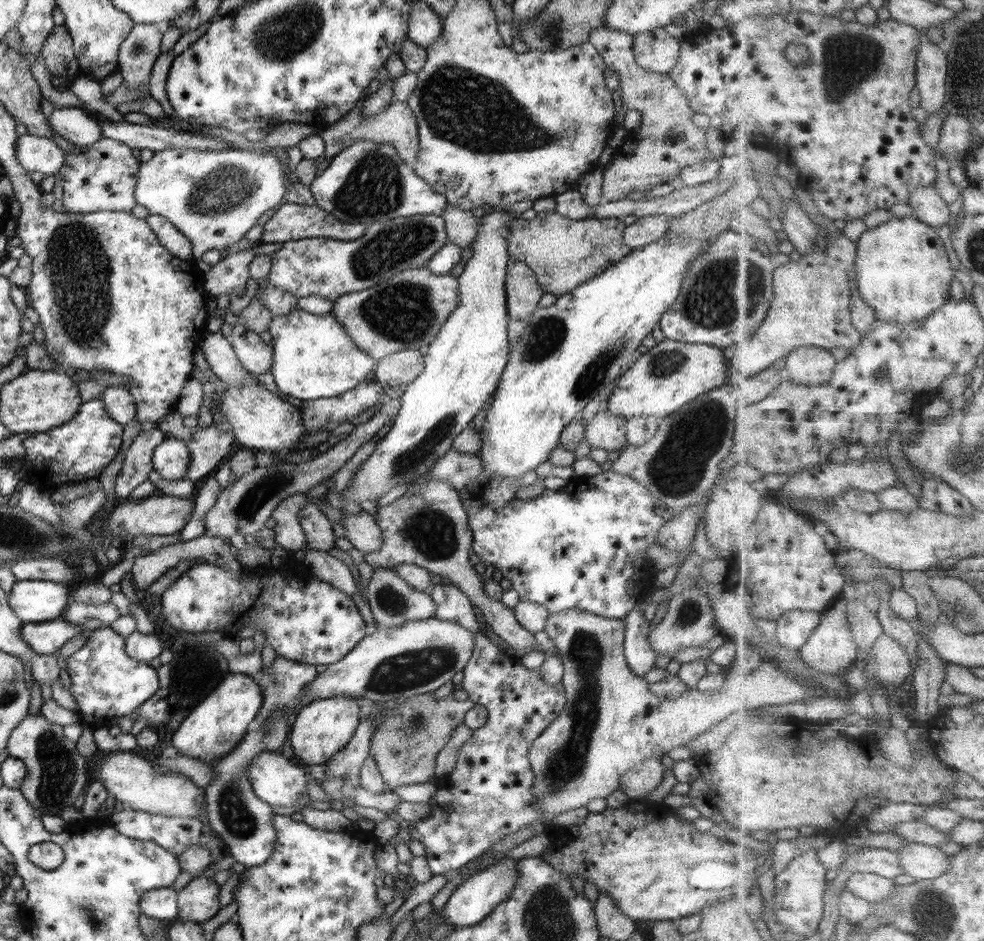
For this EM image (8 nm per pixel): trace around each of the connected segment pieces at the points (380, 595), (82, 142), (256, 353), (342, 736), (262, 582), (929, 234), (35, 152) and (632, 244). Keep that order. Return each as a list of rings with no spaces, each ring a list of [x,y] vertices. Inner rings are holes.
[[[374,567],[368,584],[367,602],[377,622],[376,628],[392,628],[408,621],[429,619],[436,614],[436,606],[430,594],[410,586],[392,567]]]
[[[58,107],[50,114],[50,126],[62,138],[79,147],[93,145],[102,137],[100,124],[82,107]]]
[[[236,323],[227,339],[246,370],[258,376],[269,370],[272,372],[273,348],[259,334]]]
[[[344,696],[317,699],[299,708],[298,716],[292,722],[292,730],[288,734],[295,757],[306,765],[326,765],[353,738],[361,720],[360,708],[355,698]]]
[[[289,552],[289,556],[291,560],[288,564],[270,564],[270,570],[266,568],[263,574],[246,574],[242,568],[234,572],[206,561],[194,563],[161,594],[165,620],[182,632],[224,632],[231,636],[252,624],[256,630],[262,630],[266,634],[265,642],[272,646],[278,657],[314,667],[338,663],[366,636],[370,627],[362,619],[362,614],[351,597],[334,588],[328,581],[310,574],[308,567],[294,559],[292,552]]]
[[[917,216],[894,218],[868,229],[858,242],[858,288],[883,322],[910,324],[926,320],[952,300],[956,270],[939,229]]]
[[[28,133],[16,139],[16,158],[26,173],[39,172],[49,177],[60,171],[66,154],[50,138]]]
[[[658,215],[637,218],[634,224],[625,228],[624,244],[632,250],[655,244],[669,230],[674,219]]]

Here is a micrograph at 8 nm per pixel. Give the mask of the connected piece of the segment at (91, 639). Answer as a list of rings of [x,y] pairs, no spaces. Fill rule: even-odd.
[[[101,624],[90,631],[86,646],[68,658],[67,672],[72,685],[69,691],[76,699],[77,714],[80,722],[94,731],[111,724],[113,719],[131,717],[159,690],[157,670],[125,654],[124,643],[124,636]]]

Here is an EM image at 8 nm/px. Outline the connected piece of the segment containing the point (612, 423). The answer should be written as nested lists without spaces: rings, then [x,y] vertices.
[[[601,410],[585,426],[585,438],[590,448],[604,448],[604,450],[622,450],[629,442],[626,440],[623,422],[626,418],[620,418],[608,410]]]

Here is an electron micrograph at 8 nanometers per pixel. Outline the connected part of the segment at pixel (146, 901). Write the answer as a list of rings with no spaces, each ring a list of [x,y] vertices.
[[[168,887],[144,892],[141,894],[139,906],[141,912],[150,918],[172,922],[179,913],[177,891]]]

